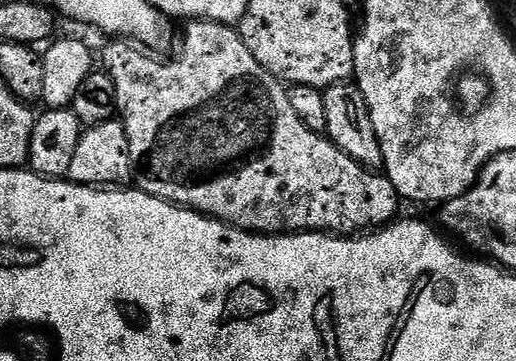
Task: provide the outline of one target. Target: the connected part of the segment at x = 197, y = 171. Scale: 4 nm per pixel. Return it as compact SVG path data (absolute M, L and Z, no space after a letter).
M194 20L186 23L185 28L185 41L181 44L181 53L178 54L174 60L156 60L156 55L150 54L148 51L142 50L136 43L130 42L124 38L113 38L108 41L109 45L105 48L105 53L100 53L99 60L103 63L103 70L111 78L111 82L115 82L115 94L117 95L117 110L121 125L127 130L127 142L131 150L131 162L133 163L133 178L132 183L136 185L140 191L145 192L148 196L154 196L160 200L165 200L168 204L178 204L180 208L189 208L193 212L200 212L203 216L212 216L214 220L222 220L223 223L231 225L233 228L241 228L245 232L255 232L258 234L288 234L290 232L324 232L326 234L361 234L366 230L376 230L392 221L398 215L397 204L399 205L399 197L395 186L389 181L388 176L382 174L377 170L370 170L364 168L359 162L355 162L355 158L348 156L343 150L339 150L339 146L335 146L333 141L329 139L328 135L312 132L307 130L307 126L303 126L303 122L299 122L299 114L295 114L294 108L289 101L289 93L286 85L272 76L271 73L264 69L263 66L255 60L251 54L251 50L244 44L236 27L227 24L217 24L213 20Z

